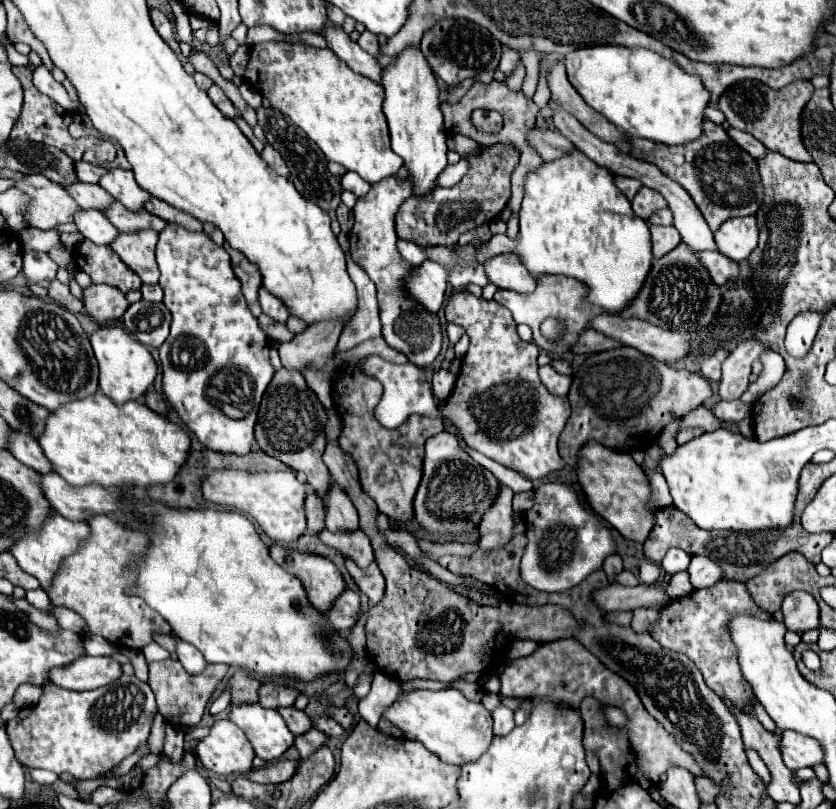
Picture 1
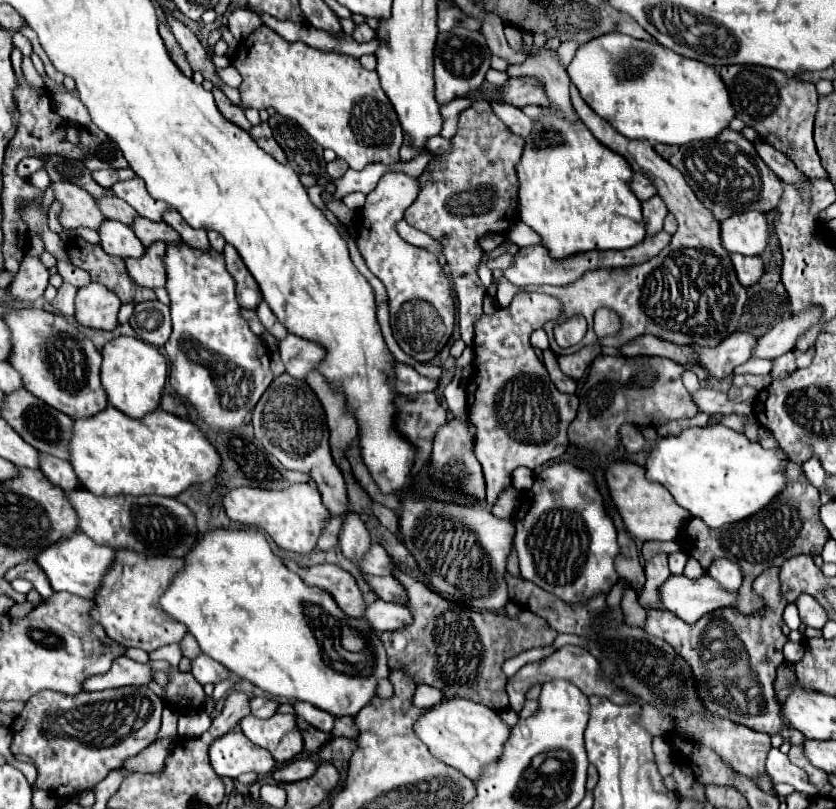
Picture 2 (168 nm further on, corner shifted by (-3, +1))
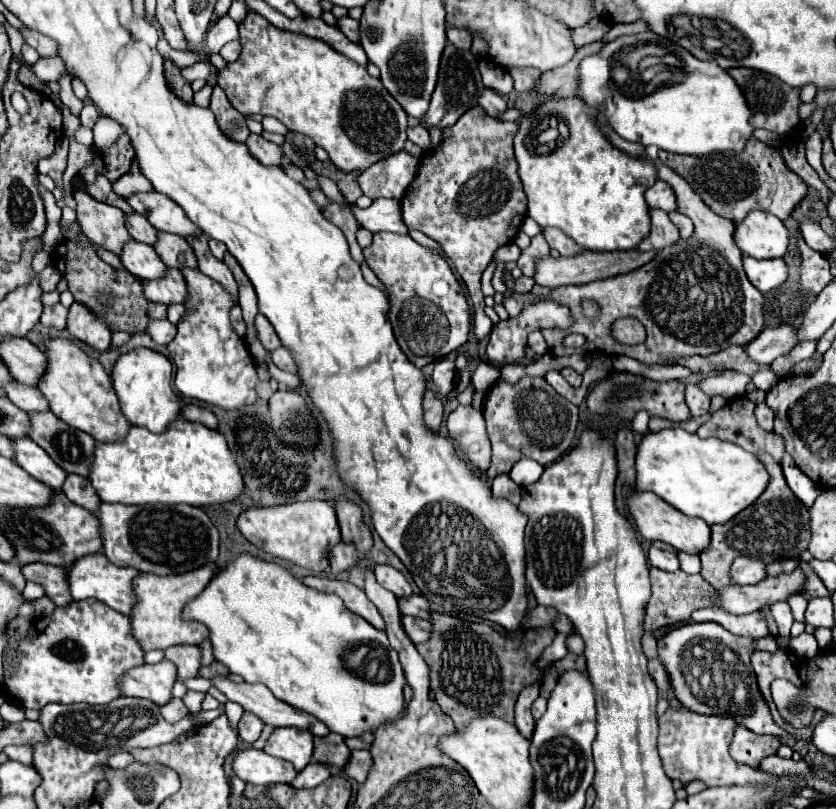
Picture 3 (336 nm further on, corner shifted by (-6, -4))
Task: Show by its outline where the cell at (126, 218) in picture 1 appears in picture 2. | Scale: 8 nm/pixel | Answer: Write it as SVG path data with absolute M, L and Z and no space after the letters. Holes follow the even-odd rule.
M135 217L135 221L131 223L131 229L139 237L139 241L145 245L151 245L157 239L161 239L165 243L179 243L181 241L179 233L163 221L149 221L143 217Z

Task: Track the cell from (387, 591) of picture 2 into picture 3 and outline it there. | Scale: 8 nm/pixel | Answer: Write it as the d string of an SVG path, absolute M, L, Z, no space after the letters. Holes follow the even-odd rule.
M410 596L406 600L400 600L400 612L402 614L410 614L410 616L418 616L418 618L424 618L424 620L432 620L432 608L430 608L430 602L424 598L424 596Z

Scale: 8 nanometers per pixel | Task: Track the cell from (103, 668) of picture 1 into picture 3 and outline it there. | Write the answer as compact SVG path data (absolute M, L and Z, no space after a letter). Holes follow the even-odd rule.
M170 660L158 664L144 664L132 668L128 676L122 678L122 694L152 700L158 706L164 706L172 700L172 686L176 682L176 666Z

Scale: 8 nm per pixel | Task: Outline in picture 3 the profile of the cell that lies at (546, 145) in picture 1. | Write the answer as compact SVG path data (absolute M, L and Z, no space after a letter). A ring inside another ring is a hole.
M484 88L482 96L478 98L478 106L482 106L482 108L484 108L484 112L486 112L488 116L498 118L498 116L506 110L506 100L504 100L500 94L496 94L494 90Z

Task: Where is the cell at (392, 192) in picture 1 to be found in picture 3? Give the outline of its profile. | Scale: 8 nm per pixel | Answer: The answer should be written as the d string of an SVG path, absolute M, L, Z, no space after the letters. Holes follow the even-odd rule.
M378 232L374 234L374 242L364 248L364 258L390 296L388 318L394 336L402 352L418 368L456 352L468 342L472 328L470 306L460 282L440 252L420 246L410 236Z

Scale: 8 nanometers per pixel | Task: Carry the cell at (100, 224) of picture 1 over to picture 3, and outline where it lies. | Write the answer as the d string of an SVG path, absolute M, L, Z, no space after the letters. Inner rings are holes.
M134 240L126 244L120 260L126 266L126 270L132 272L140 280L164 278L168 270L168 266L160 260L160 256L156 254L156 250L150 244L142 244Z

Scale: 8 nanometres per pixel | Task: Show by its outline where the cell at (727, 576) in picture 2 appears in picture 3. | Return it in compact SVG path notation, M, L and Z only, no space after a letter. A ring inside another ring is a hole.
M738 556L732 564L732 580L740 586L744 584L758 584L766 578L766 562L754 560L746 556Z

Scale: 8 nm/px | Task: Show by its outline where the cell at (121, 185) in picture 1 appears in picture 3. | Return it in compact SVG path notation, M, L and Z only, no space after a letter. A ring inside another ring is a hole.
M160 192L134 194L128 198L128 204L160 232L176 234L182 238L202 236L200 226L196 226L190 218L186 218L184 210L174 200L170 200Z

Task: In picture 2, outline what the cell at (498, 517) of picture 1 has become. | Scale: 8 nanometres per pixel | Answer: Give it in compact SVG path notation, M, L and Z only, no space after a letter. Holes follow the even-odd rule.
M519 293L513 303L505 309L497 309L491 315L481 315L475 321L475 339L473 339L473 351L475 351L475 369L473 379L469 381L471 389L465 389L467 393L467 411L469 421L475 427L475 455L483 467L485 481L487 481L487 499L485 507L491 511L491 507L497 503L499 495L511 487L511 473L517 467L529 467L531 471L543 467L547 461L557 459L565 453L569 439L567 439L567 427L573 421L577 413L577 395L565 395L559 393L557 387L551 383L547 369L535 355L535 349L529 343L529 335L539 329L547 319L557 319L561 313L561 303L555 297L543 295L543 293Z

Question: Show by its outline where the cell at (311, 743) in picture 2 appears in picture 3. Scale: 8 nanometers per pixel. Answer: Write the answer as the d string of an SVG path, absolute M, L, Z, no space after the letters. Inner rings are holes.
M328 734L324 738L314 738L314 760L322 764L330 764L336 768L344 768L350 758L350 748L344 738L338 734Z

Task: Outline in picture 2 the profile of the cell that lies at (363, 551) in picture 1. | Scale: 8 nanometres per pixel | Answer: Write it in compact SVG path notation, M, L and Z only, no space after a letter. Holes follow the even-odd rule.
M373 543L365 557L359 561L359 569L367 575L391 575L391 561L387 557L387 551Z

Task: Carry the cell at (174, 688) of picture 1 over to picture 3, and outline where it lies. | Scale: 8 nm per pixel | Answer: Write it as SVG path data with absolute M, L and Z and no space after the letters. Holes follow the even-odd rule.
M188 692L184 698L184 704L188 706L188 710L192 712L192 714L198 714L198 712L202 712L202 700L204 700L204 692Z

